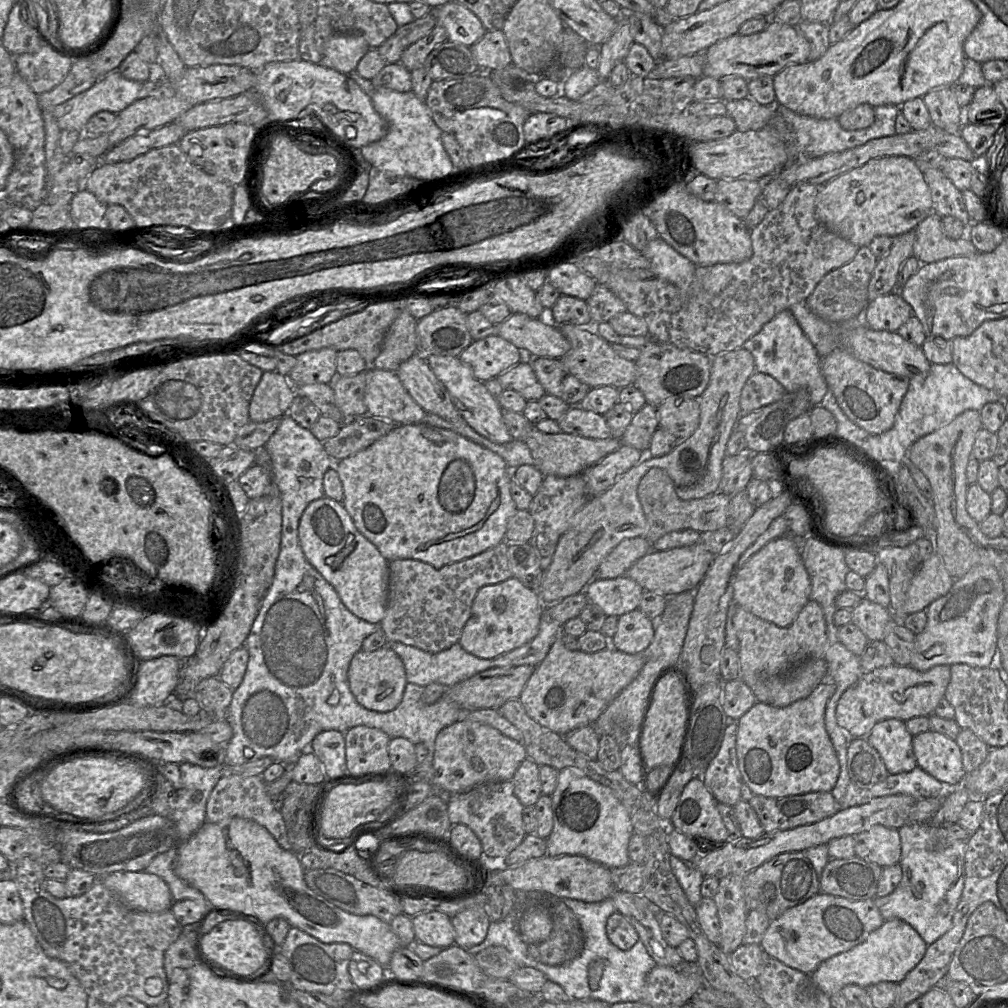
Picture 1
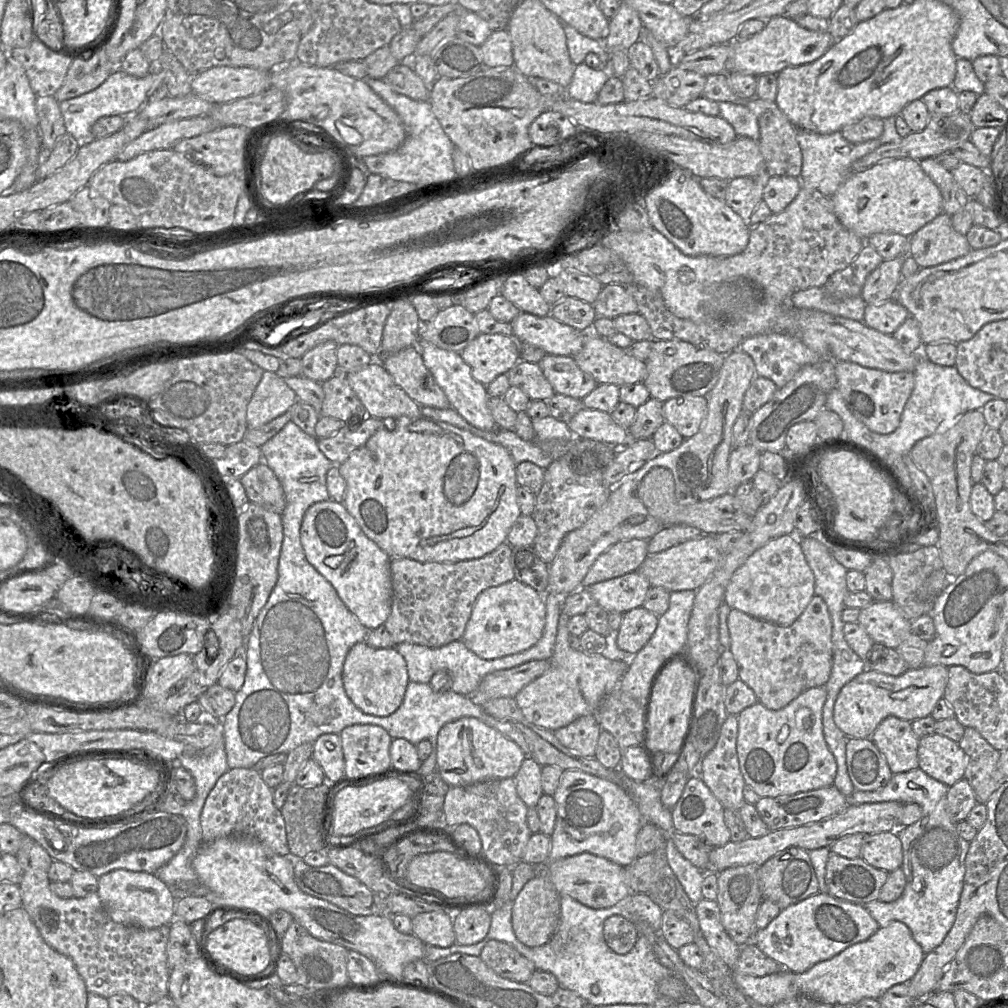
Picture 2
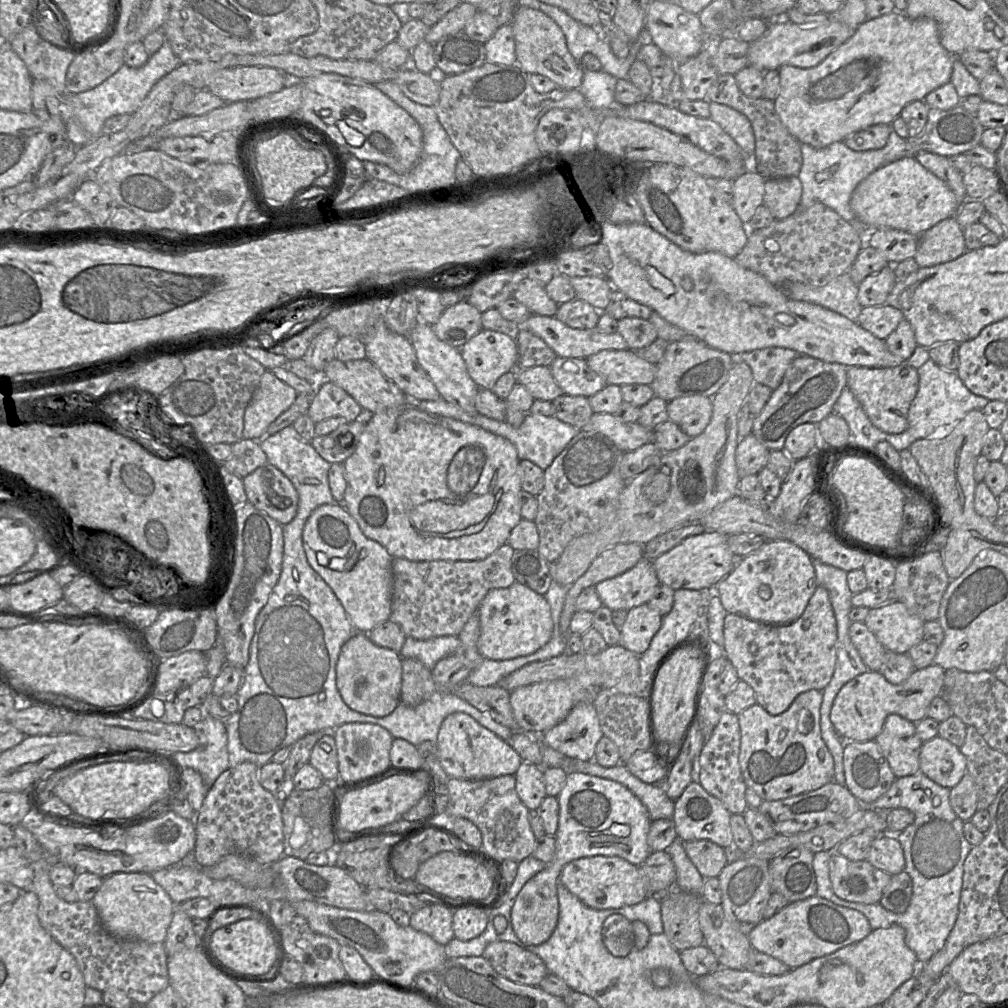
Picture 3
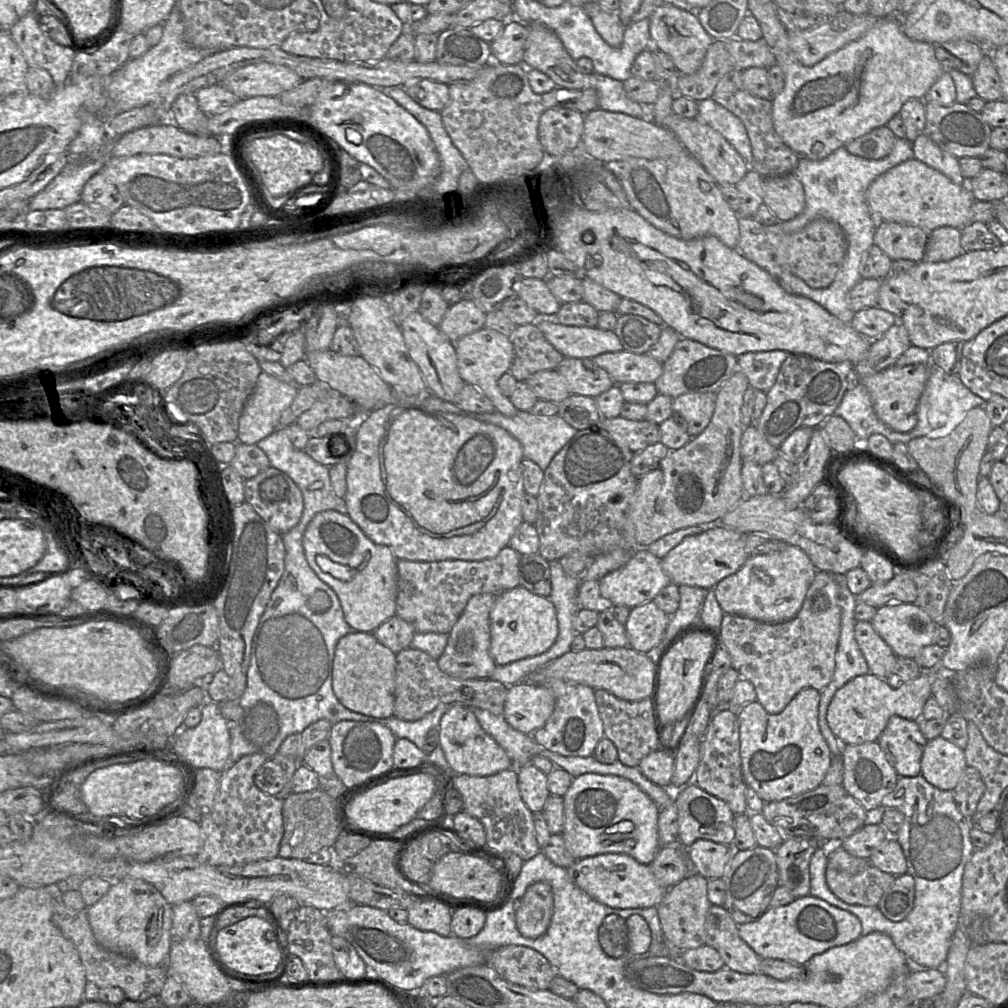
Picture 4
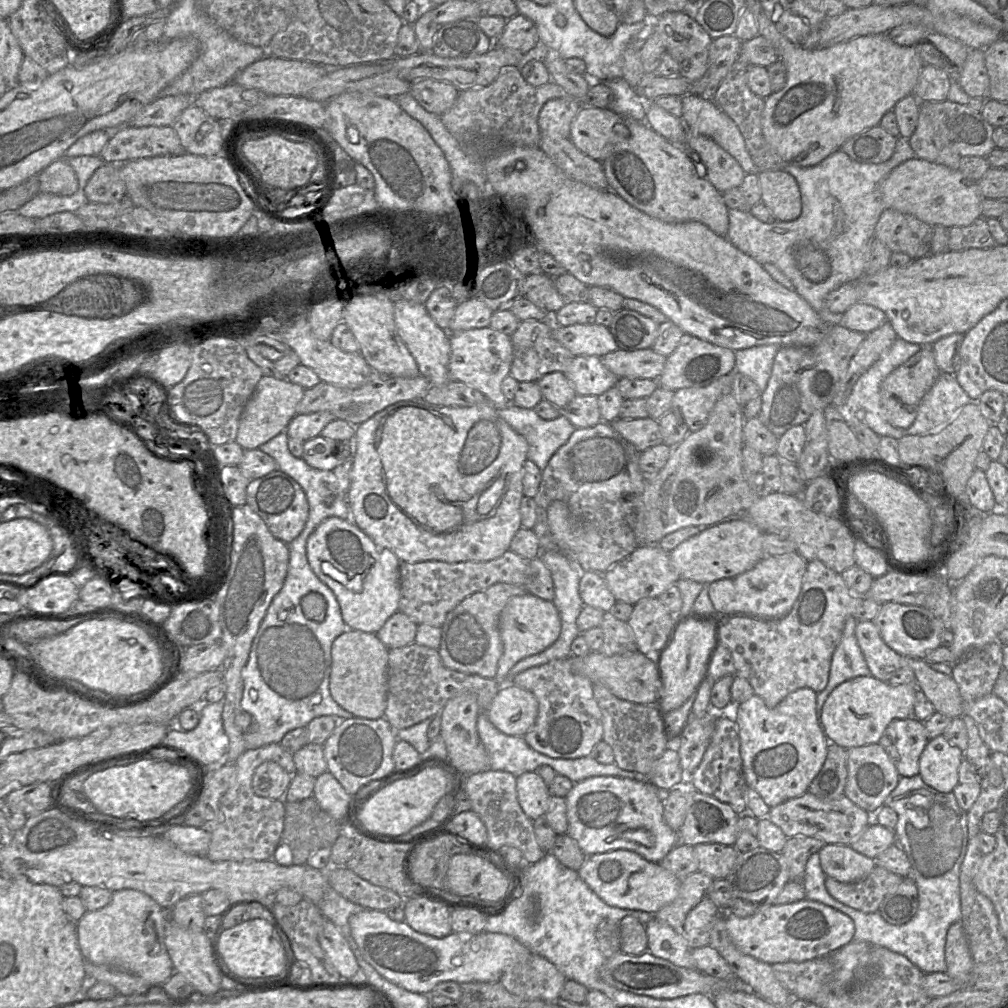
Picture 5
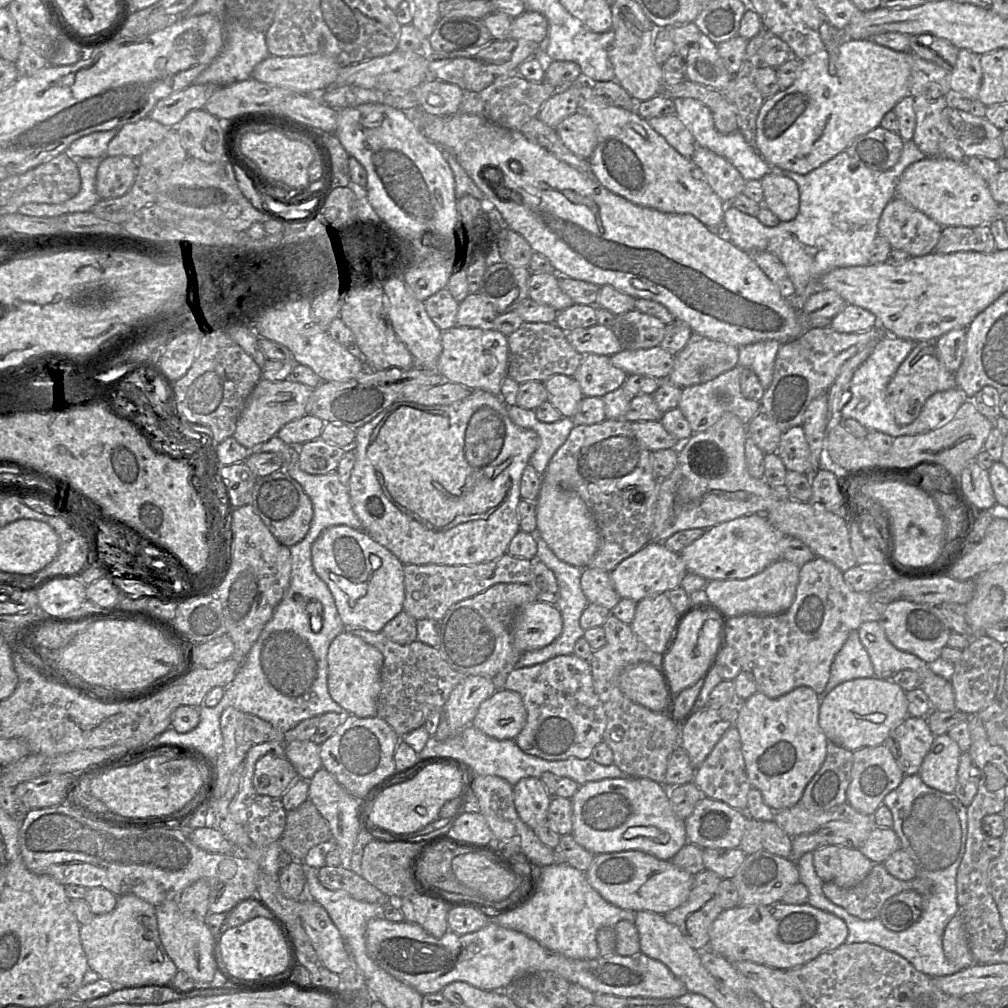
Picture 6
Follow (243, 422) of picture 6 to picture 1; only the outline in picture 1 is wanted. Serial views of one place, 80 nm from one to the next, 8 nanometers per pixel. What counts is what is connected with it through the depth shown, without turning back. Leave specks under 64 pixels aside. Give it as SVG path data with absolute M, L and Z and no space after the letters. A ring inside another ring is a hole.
M264 371L249 405L249 418L253 422L266 422L288 413L296 395L296 388L287 376L278 371Z

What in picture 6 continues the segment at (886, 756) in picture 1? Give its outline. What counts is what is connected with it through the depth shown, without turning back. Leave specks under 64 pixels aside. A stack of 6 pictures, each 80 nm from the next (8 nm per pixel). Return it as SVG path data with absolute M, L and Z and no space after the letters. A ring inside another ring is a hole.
M908 716L888 736L886 745L905 776L919 774L936 736L926 717Z

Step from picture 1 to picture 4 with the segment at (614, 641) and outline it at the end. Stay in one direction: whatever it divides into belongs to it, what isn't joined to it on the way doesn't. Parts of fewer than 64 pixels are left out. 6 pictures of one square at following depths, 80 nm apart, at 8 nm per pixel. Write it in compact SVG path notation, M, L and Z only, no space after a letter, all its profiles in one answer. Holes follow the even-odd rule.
M653 601L632 608L624 624L629 646L653 656L652 650L661 642L669 620L670 616Z

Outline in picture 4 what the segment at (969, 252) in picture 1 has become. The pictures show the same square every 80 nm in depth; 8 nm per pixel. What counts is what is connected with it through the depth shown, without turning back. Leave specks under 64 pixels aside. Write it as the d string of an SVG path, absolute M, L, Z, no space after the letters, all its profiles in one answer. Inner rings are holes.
M944 226L928 233L923 262L952 260L963 253L961 229Z

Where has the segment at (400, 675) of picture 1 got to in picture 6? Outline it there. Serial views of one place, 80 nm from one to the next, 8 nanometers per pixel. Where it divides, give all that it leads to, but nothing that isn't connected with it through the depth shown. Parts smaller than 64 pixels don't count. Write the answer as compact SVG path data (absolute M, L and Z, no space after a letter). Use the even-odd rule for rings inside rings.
M343 630L331 642L328 654L328 691L332 699L349 714L360 718L376 716L383 655L349 630Z

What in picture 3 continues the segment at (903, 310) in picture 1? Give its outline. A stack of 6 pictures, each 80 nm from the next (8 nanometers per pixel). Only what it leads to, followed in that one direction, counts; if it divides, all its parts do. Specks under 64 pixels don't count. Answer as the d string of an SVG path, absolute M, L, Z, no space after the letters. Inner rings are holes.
M890 305L863 307L857 323L878 339L885 340L905 319L903 313Z

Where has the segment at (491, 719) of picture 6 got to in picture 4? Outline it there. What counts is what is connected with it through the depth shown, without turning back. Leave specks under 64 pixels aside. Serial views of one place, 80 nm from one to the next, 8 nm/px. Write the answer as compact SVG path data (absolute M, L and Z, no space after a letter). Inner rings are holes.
M526 682L508 687L503 717L515 730L532 735L554 711L555 698L548 688Z

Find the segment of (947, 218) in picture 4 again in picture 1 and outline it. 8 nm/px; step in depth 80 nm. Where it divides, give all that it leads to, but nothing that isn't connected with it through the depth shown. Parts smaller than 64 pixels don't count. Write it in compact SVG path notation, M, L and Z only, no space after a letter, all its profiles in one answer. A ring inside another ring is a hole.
M889 156L873 159L820 186L815 213L828 229L862 247L877 236L896 237L914 230L933 214L933 201L914 158Z

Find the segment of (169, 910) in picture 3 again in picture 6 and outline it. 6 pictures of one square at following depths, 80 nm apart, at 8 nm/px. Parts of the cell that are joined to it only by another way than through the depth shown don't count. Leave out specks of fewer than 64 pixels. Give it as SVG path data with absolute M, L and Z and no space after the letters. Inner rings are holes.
M133 894L117 897L117 905L111 912L95 915L89 923L80 927L80 941L87 957L88 968L96 971L100 978L109 980L114 990L145 985L167 986L178 969L161 942L156 907Z

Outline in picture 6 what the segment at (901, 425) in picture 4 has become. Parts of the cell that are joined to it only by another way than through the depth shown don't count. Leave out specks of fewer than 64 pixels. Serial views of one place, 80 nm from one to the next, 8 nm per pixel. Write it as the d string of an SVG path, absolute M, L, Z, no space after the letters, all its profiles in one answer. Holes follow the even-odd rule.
M918 341L889 382L886 402L896 422L908 425L917 419L930 396L957 387L955 373L950 372L939 358L936 341Z

